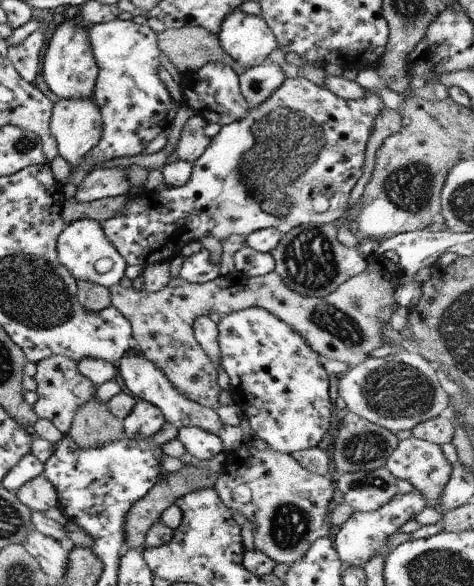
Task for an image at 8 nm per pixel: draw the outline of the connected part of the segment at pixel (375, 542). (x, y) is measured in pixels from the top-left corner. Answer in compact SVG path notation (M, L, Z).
M418 487L410 493L402 495L397 493L383 507L372 512L354 511L342 525L337 529L334 535L334 548L336 554L340 557L344 567L363 567L368 559L380 553L388 553L388 537L400 531L400 527L409 520L415 519L428 506L428 501L424 495L418 491Z

